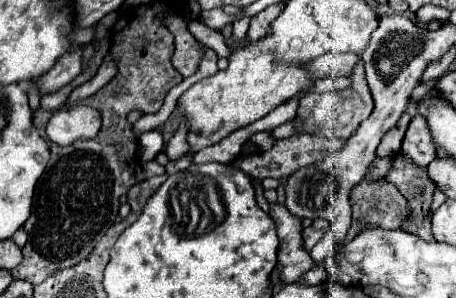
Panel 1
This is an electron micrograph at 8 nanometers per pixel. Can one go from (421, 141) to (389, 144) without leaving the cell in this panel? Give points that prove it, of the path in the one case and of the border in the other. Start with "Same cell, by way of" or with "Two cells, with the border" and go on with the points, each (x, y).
Two cells, with the border (402, 151), (403, 138), (405, 137), (407, 128), (409, 127), (412, 118)

